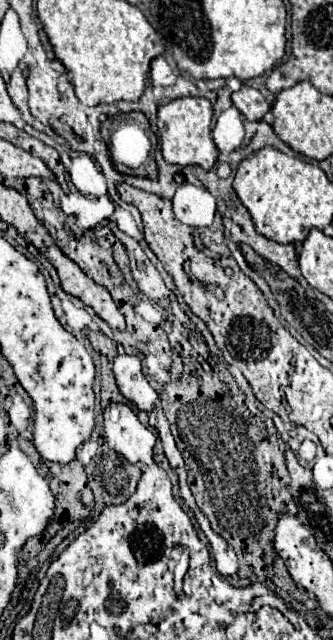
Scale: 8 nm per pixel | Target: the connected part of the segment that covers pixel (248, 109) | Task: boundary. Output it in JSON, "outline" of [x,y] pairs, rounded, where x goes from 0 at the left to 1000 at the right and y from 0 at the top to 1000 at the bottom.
{"outline":[[[727,134],[715,144],[697,147],[697,163],[745,184],[745,188],[787,188],[793,178],[811,172],[805,156],[751,134]]]}

